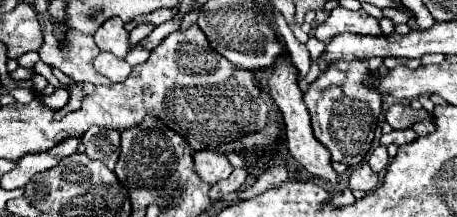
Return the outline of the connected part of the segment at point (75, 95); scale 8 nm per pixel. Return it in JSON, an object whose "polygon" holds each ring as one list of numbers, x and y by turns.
{"polygon":[[71,85,71,87,69,87,69,91,71,91,69,103,61,109,61,113,75,111,75,109,79,109,79,107,81,107,81,99,83,99,83,91,81,91,81,87,79,87,79,85]]}

